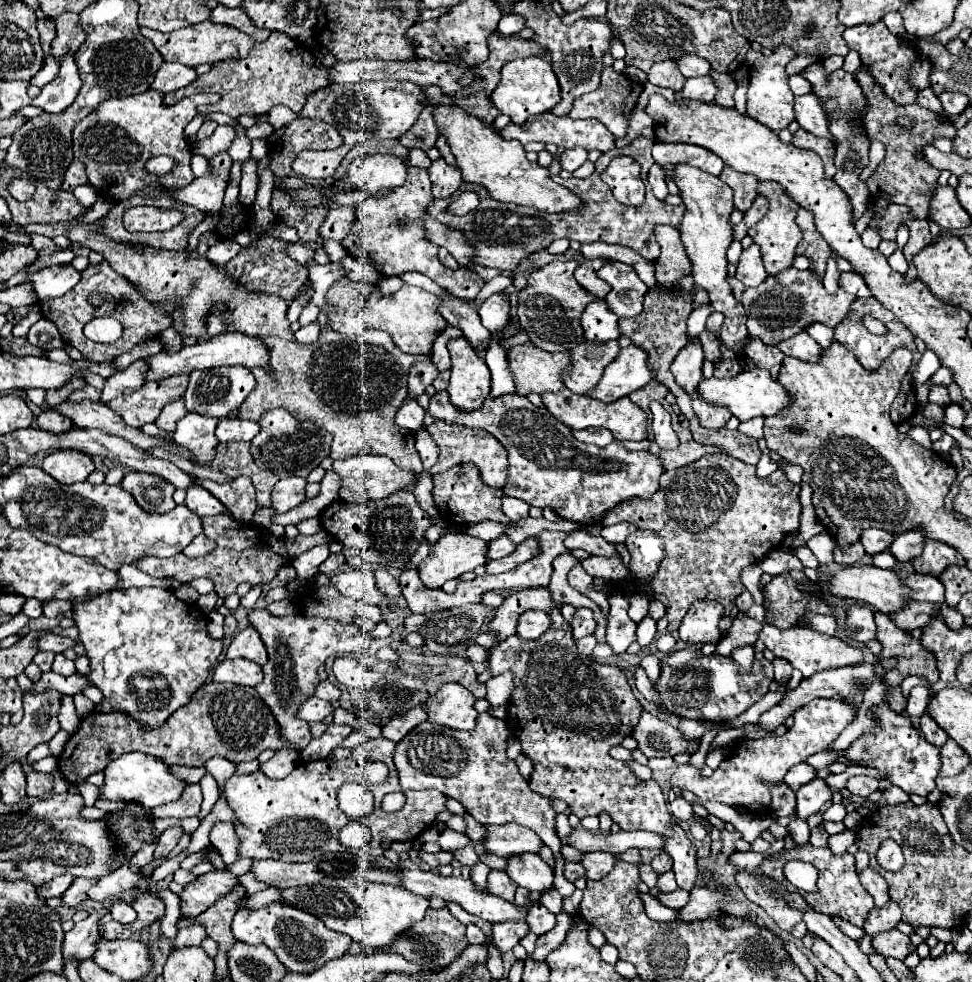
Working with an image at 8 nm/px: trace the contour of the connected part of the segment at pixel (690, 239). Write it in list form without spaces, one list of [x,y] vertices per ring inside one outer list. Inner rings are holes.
[[[675,164],[673,180],[679,188],[679,196],[685,204],[685,216],[681,220],[679,232],[685,246],[685,252],[693,264],[693,280],[697,286],[703,286],[709,292],[711,306],[717,312],[725,314],[725,322],[721,326],[721,342],[737,352],[737,344],[747,342],[747,328],[745,328],[745,310],[733,298],[733,292],[727,284],[727,258],[725,252],[733,240],[733,230],[729,226],[729,214],[733,212],[733,192],[731,188],[721,182],[717,176],[707,172],[699,172],[689,164]]]

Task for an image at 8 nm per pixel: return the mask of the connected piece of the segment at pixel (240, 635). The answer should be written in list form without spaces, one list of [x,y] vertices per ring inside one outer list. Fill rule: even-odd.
[[[247,626],[245,630],[237,632],[231,640],[231,644],[225,650],[227,658],[247,658],[247,660],[255,660],[259,666],[263,666],[267,662],[267,650],[265,644],[259,638],[259,632],[253,630],[251,626]]]

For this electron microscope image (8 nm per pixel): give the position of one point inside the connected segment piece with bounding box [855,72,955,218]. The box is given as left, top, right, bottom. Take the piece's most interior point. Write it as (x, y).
(900, 177)

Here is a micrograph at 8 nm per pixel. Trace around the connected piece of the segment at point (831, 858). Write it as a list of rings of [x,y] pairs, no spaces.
[[[807,844],[807,846],[785,850],[785,854],[781,854],[779,858],[765,858],[761,862],[761,866],[759,866],[761,874],[771,878],[771,880],[775,880],[781,886],[785,886],[791,892],[791,884],[783,876],[783,864],[787,860],[803,860],[803,862],[813,864],[819,870],[819,880],[817,880],[817,890],[815,892],[797,890],[805,898],[805,902],[811,908],[815,908],[815,912],[821,912],[821,914],[827,914],[827,916],[839,916],[839,918],[843,918],[843,920],[847,920],[847,922],[851,922],[855,926],[863,926],[867,912],[875,904],[873,904],[871,894],[867,894],[867,890],[863,890],[863,886],[859,882],[859,876],[855,872],[855,858],[849,852],[833,854],[829,848],[813,848],[813,846]]]

